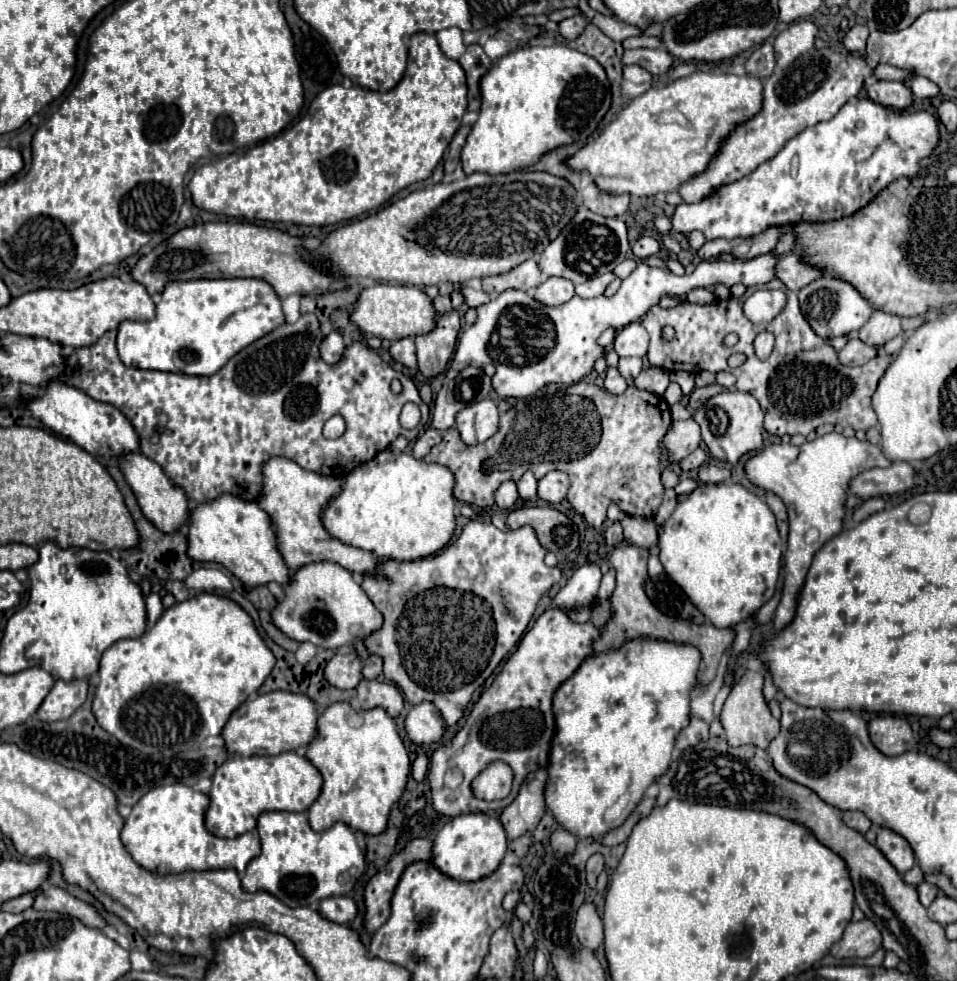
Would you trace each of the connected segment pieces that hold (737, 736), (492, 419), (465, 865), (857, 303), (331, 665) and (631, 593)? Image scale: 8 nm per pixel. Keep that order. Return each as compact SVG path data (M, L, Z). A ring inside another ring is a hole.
M746 670L742 674L742 678L738 680L738 684L732 686L732 692L720 714L720 722L726 730L726 740L730 746L754 744L754 746L766 750L766 740L770 744L772 738L776 738L776 734L780 730L780 722L770 714L766 700L764 700L762 686L764 686L764 678L760 672L754 672L754 670Z
M492 398L470 404L456 416L456 426L466 444L482 444L498 432L500 412Z
M462 814L444 824L434 838L434 866L456 880L478 880L492 874L506 852L506 834L500 820L488 814Z
M822 276L822 278L810 282L808 286L804 286L798 292L798 298L800 298L800 310L802 310L804 318L808 320L812 330L824 338L844 336L854 330L860 330L860 326L864 326L864 322L872 314L870 302L850 282L844 282L834 276Z
M356 652L350 654L336 654L324 668L324 678L336 688L356 688L360 682L362 662L358 660Z
M622 544L620 548L612 550L612 554L608 556L610 566L616 568L616 590L610 598L612 602L612 610L614 616L612 620L606 624L600 640L594 642L594 650L596 652L612 652L618 650L620 646L624 646L630 640L642 640L642 638L652 638L652 640L666 640L666 642L676 642L676 644L688 644L688 646L696 646L702 654L702 664L704 668L698 672L698 686L704 688L708 686L714 678L716 678L716 670L720 664L720 658L724 652L728 652L728 648L734 642L736 630L734 628L716 628L712 624L702 624L696 626L692 622L686 620L674 620L668 618L664 614L660 614L648 600L648 596L644 594L644 580L646 580L646 562L648 562L648 550L640 548L640 546L632 546L632 544Z

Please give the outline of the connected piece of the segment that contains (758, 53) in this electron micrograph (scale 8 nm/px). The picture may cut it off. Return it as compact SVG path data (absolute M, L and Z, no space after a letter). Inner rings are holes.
M766 40L746 60L746 72L760 78L768 78L774 72L774 68L776 68L774 48L772 48L772 42Z

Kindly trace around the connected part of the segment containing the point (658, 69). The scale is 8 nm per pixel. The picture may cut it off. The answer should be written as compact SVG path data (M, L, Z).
M636 48L636 50L626 50L624 58L622 58L624 65L637 64L648 70L652 75L665 74L670 66L674 64L672 54L668 54L668 50L656 48Z

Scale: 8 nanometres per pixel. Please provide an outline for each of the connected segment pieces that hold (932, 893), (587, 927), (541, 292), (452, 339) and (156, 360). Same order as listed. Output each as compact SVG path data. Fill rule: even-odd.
M924 882L924 884L920 884L920 886L916 886L918 888L918 896L920 896L920 902L928 908L930 906L930 902L938 896L938 886L934 886L934 884L930 884L930 882Z
M584 902L576 914L576 936L590 950L596 950L604 940L602 920L592 902Z
M546 278L532 294L544 306L560 306L574 296L574 284L566 278Z
M450 312L438 318L438 324L430 334L414 338L418 370L422 372L424 378L434 378L448 368L448 362L456 348L458 330L460 330L458 312Z
M234 278L168 282L156 304L156 318L152 322L124 320L118 326L116 348L126 366L212 376L234 354L272 332L282 322L284 314L280 298L264 280Z

